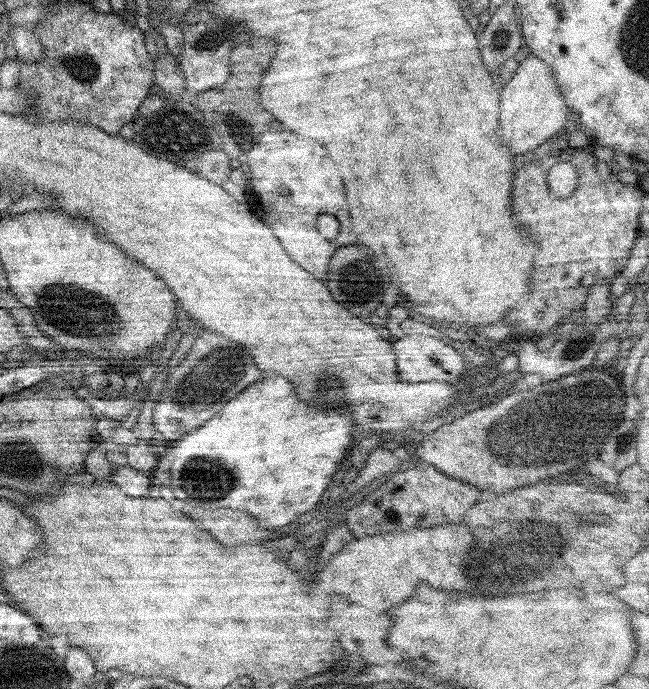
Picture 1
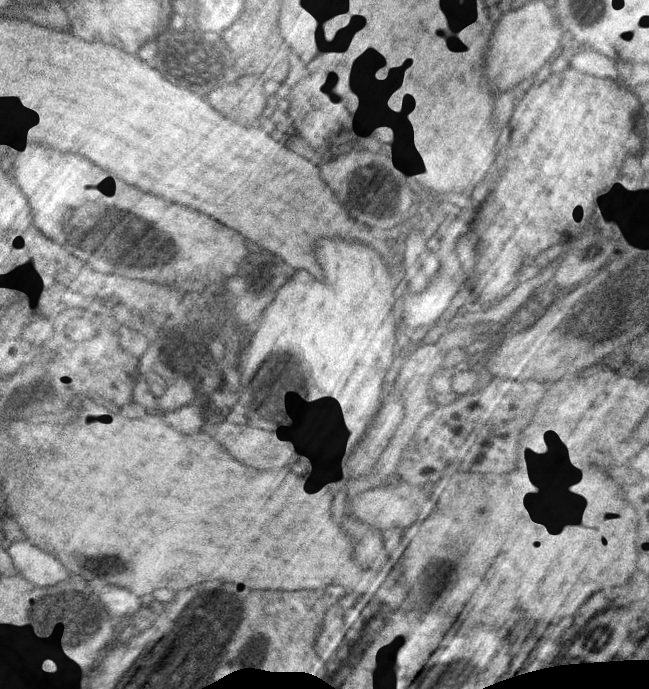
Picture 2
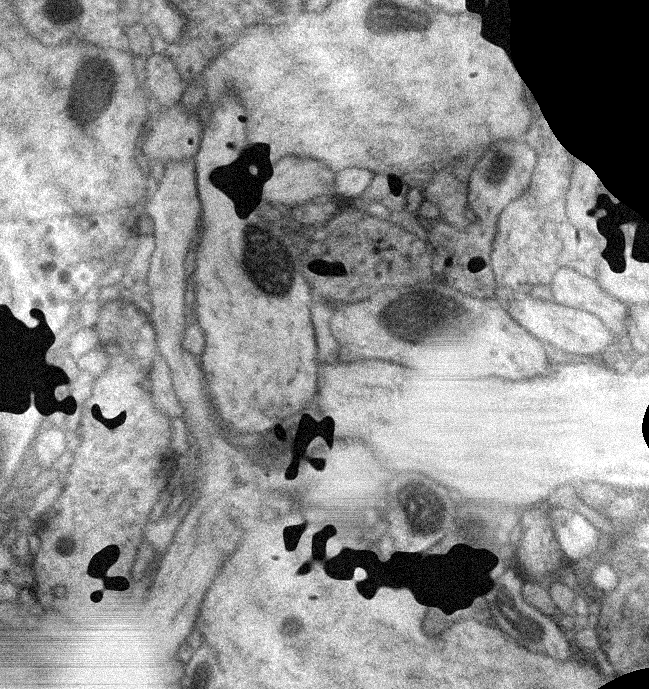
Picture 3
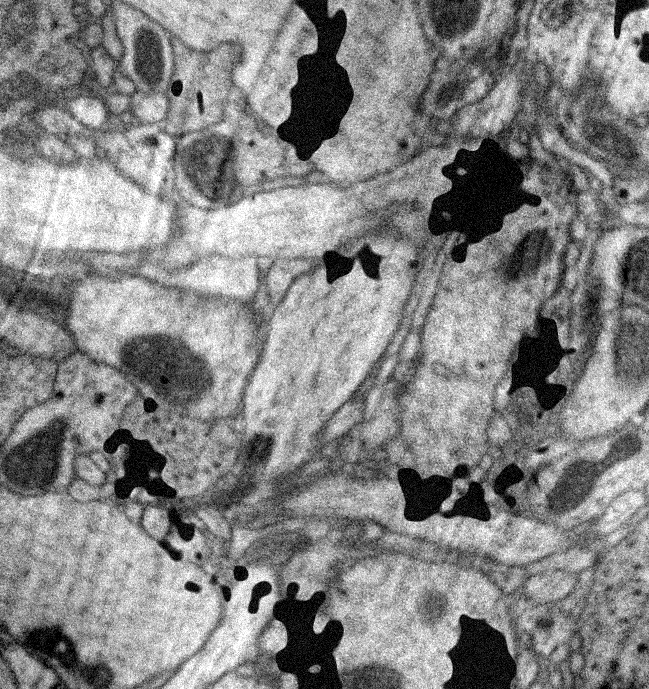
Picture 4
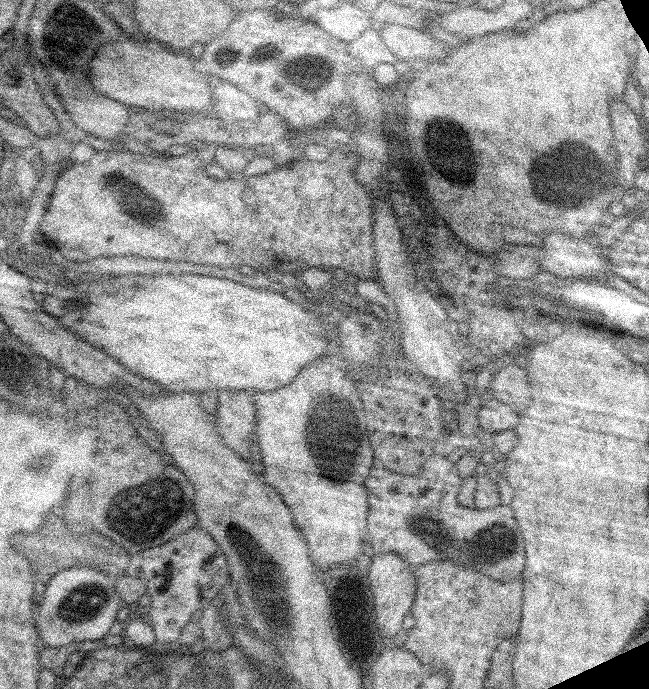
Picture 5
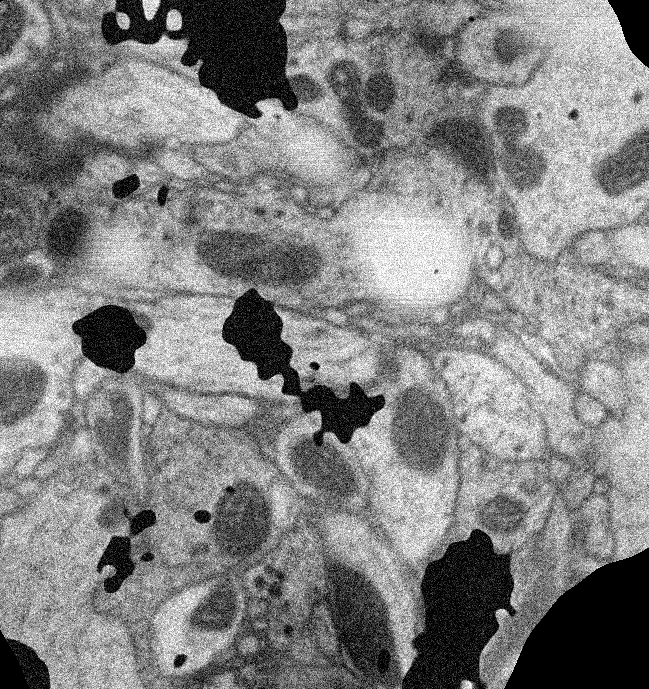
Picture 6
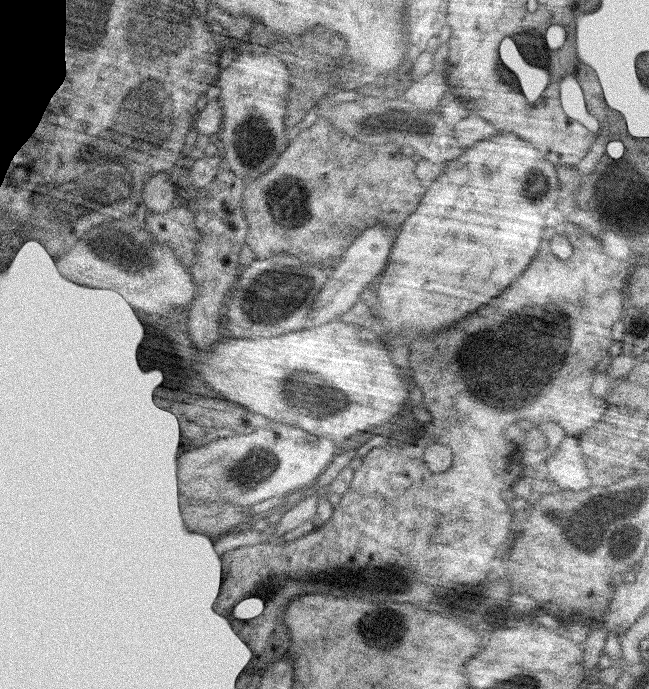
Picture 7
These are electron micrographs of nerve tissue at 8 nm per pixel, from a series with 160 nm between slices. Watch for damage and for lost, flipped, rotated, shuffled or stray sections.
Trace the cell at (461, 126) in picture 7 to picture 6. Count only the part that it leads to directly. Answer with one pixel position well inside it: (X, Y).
(89, 373)

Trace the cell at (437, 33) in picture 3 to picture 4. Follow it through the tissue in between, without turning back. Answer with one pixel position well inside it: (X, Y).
(109, 604)

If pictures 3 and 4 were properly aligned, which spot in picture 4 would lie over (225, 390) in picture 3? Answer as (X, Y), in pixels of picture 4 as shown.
(376, 333)

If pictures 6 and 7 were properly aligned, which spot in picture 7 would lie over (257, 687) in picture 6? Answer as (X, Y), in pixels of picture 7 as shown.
(166, 107)

